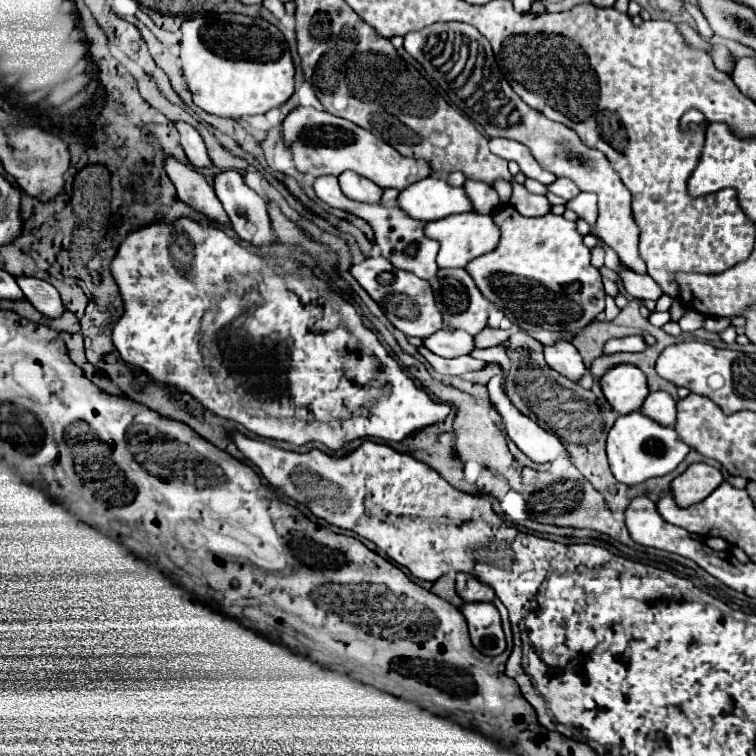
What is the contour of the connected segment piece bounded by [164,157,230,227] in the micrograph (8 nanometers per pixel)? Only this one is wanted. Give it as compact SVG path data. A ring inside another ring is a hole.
M168 157L164 161L164 171L172 179L172 183L184 203L188 203L192 209L200 211L202 215L210 217L212 221L230 227L228 215L222 207L222 203L218 201L212 185L208 185L208 181L204 179L204 175L200 175L196 169L188 167L172 157Z

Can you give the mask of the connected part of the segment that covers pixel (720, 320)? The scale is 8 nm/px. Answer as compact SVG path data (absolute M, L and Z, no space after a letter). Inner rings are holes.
M730 315L730 317L708 317L704 327L706 327L708 331L712 331L712 333L720 333L720 331L724 331L724 329L730 327L732 319L734 319L734 315Z

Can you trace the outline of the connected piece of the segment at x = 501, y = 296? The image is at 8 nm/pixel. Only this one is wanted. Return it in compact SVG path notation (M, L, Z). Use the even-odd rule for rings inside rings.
M500 203L494 209L492 219L500 229L498 245L480 257L474 257L464 269L472 275L476 287L490 305L498 307L514 325L522 325L524 331L548 329L576 333L592 323L600 311L604 311L604 285L598 269L590 265L590 249L582 243L582 235L576 231L574 221L566 221L564 217L552 213L524 217L510 203Z

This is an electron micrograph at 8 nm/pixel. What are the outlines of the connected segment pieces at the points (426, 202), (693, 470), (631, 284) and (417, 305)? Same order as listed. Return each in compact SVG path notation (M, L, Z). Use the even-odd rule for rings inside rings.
M432 175L404 187L396 203L406 215L418 221L442 219L452 213L472 211L462 187L450 187L444 179Z
M692 463L680 477L676 477L670 485L674 501L680 507L690 507L706 499L720 483L722 473L706 463Z
M622 271L622 283L628 295L638 297L638 299L654 300L663 294L660 286L649 275L638 275L634 271Z
M368 257L362 263L356 263L350 267L350 275L362 285L362 289L380 305L388 321L400 329L404 335L414 337L428 337L438 329L446 329L442 325L442 315L434 305L434 295L430 289L430 283L424 283L424 279L416 279L416 275L408 275L406 271L400 271L388 263L384 257Z

